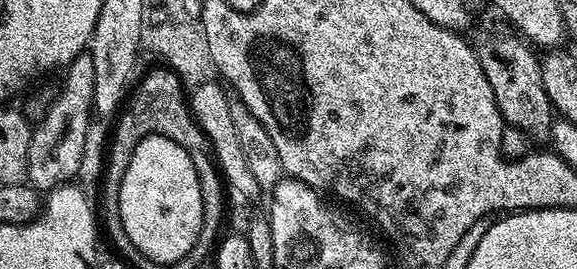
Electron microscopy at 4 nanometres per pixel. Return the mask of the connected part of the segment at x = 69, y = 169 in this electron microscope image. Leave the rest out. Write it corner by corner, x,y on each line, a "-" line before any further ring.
91,53
79,54
67,65
63,74
65,77
60,91
56,92
53,102
31,133
28,180
34,189
43,193
64,186
78,173
85,155
89,123
94,114
95,70

